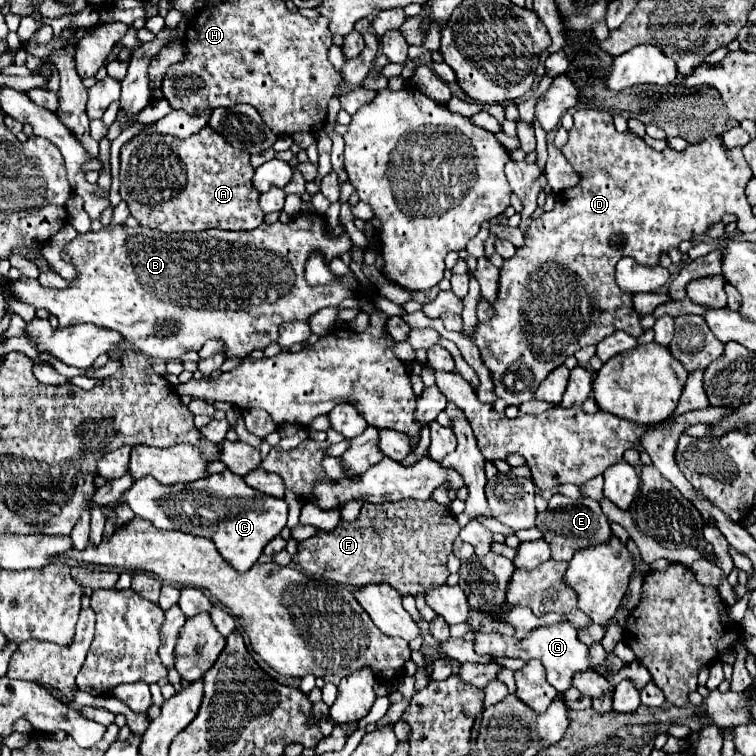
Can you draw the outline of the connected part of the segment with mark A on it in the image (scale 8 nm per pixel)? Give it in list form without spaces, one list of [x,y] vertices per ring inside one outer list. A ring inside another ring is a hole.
[[[208,126],[186,140],[162,134],[134,138],[126,142],[120,152],[120,196],[140,226],[160,232],[200,232],[208,228],[254,230],[264,220],[264,212],[260,212],[258,206],[260,194],[252,188],[250,182],[254,168],[248,160],[248,152],[232,148]]]

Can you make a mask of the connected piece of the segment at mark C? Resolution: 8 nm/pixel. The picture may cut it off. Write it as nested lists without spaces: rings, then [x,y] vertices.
[[[230,470],[186,484],[184,490],[158,484],[152,476],[146,476],[136,480],[130,494],[126,492],[120,502],[128,502],[136,516],[150,520],[156,528],[210,538],[222,558],[238,572],[248,570],[260,558],[262,548],[280,534],[288,518],[286,500],[256,492]]]

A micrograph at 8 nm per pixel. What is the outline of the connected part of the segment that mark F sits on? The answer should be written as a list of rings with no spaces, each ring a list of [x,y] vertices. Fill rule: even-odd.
[[[434,498],[400,502],[364,504],[356,520],[340,520],[330,532],[318,530],[312,538],[298,546],[300,554],[292,560],[308,574],[322,576],[338,584],[376,584],[388,582],[400,594],[418,594],[428,588],[446,584],[446,560],[460,532],[452,510]]]

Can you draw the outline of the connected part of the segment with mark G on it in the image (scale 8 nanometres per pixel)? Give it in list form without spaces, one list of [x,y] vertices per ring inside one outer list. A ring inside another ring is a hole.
[[[568,622],[538,628],[536,632],[532,632],[532,636],[526,636],[524,640],[514,640],[500,634],[476,634],[476,652],[490,652],[494,656],[510,656],[510,658],[524,658],[524,660],[538,658],[546,668],[548,682],[558,692],[564,692],[572,686],[574,674],[590,668],[590,654],[588,654],[590,650],[586,644],[578,640],[576,628],[570,626]]]

